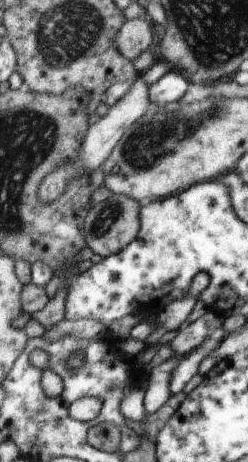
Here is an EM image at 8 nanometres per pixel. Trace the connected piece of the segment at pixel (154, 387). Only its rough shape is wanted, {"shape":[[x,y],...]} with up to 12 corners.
{"shape":[[182,358],[152,368],[143,398],[148,414],[160,410],[172,395],[170,374]]}

